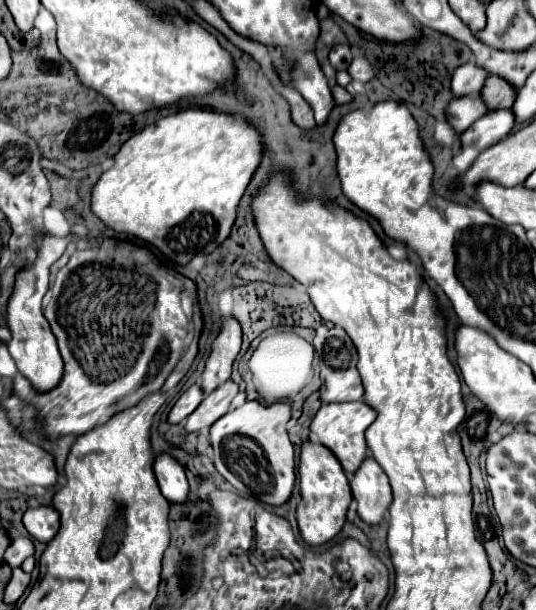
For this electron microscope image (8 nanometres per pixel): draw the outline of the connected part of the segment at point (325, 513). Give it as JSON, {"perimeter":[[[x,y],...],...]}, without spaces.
{"perimeter":[[[309,441],[303,443],[299,455],[299,491],[301,501],[297,505],[297,525],[301,539],[311,547],[325,545],[343,529],[347,509],[351,505],[349,481],[341,463],[335,459],[335,455],[331,455],[331,451],[327,451],[327,447]]]}

